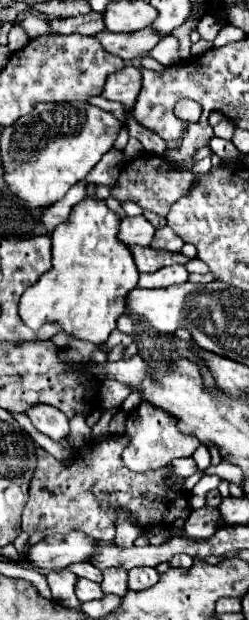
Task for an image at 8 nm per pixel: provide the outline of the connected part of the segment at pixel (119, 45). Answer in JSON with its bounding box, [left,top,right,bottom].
[96,26,160,60]

